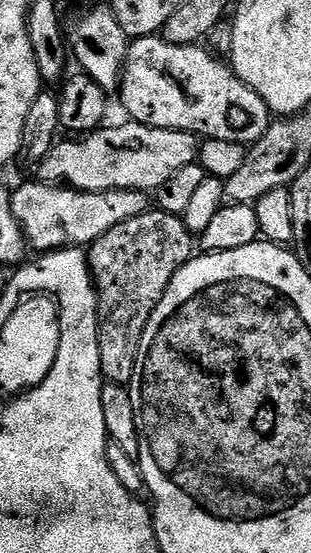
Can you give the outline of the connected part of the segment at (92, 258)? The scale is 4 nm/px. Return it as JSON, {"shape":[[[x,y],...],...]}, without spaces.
{"shape":[[[149,211],[138,215],[134,219],[126,219],[126,223],[118,223],[118,227],[110,227],[110,231],[106,231],[106,235],[102,235],[97,241],[87,246],[86,256],[88,259],[88,269],[92,273],[92,284],[96,286],[96,318],[98,319],[98,327],[96,330],[100,333],[98,339],[98,359],[100,360],[100,371],[105,382],[114,385],[127,386],[134,375],[134,363],[138,363],[138,347],[142,335],[146,331],[146,323],[150,323],[150,315],[156,310],[156,304],[162,299],[162,295],[170,287],[170,283],[174,279],[174,275],[194,256],[194,235],[184,225],[183,216],[175,213],[161,213],[159,211]]]}

